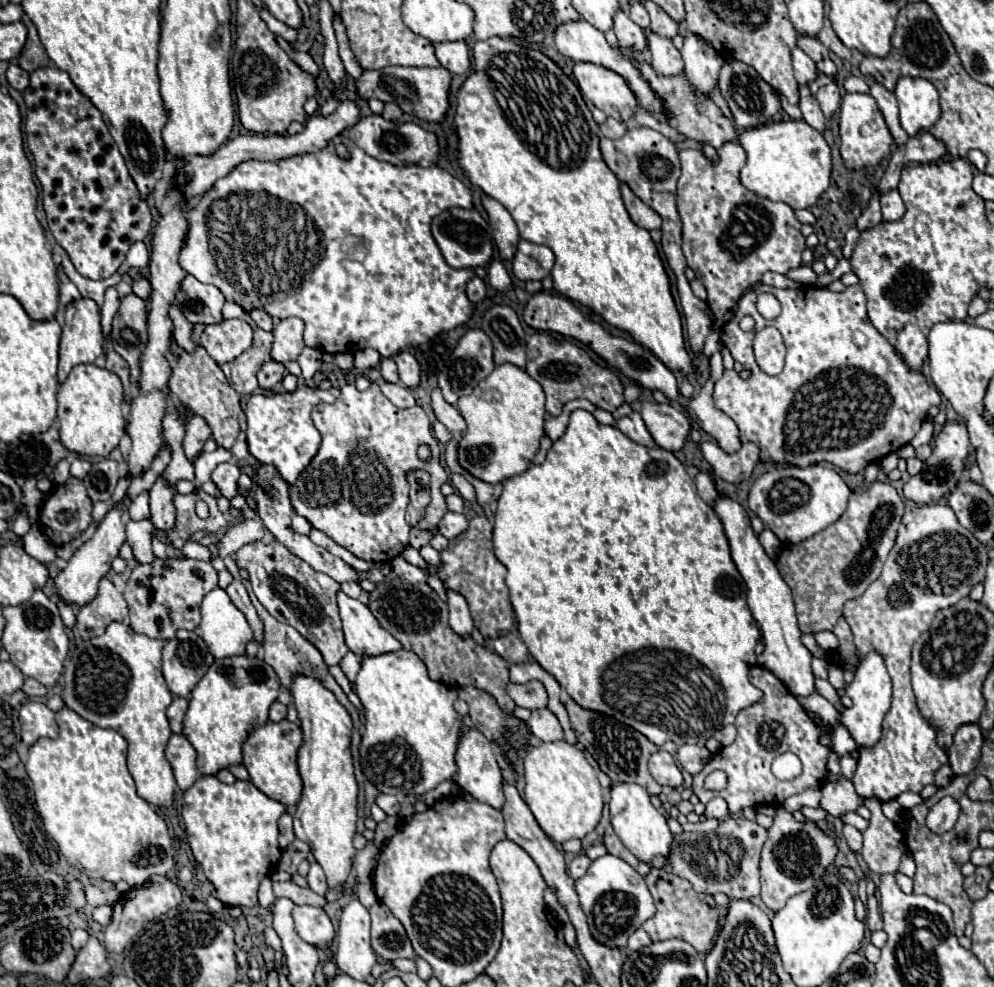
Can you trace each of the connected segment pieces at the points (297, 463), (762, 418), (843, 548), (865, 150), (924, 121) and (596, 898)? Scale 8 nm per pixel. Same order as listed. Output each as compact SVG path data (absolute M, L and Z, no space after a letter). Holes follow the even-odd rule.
M298 388L286 394L252 394L246 404L248 416L248 448L262 464L272 464L288 486L294 486L300 472L310 464L320 446L320 432L312 424L310 412L320 402L334 402L338 390Z
M758 284L740 298L734 318L722 326L720 340L736 362L752 370L752 376L750 380L742 380L736 370L724 370L724 376L714 386L714 406L736 422L742 442L758 444L762 462L794 468L806 468L816 462L830 462L846 474L858 474L870 462L878 462L886 454L906 446L920 430L928 410L932 406L940 406L940 392L936 386L930 384L922 372L910 372L892 344L868 320L866 298L860 284L848 286L840 294L818 286L782 290ZM762 292L774 294L782 304L782 314L776 320L766 320L758 314L756 298ZM744 316L752 316L756 322L750 332L740 330L740 320ZM766 326L778 328L786 344L786 364L784 370L776 376L764 374L754 360L754 332Z
M874 482L866 490L850 494L846 512L824 528L820 534L786 546L776 560L778 572L790 586L800 632L832 630L842 616L842 608L848 600L864 594L866 586L878 578L882 566L896 542L896 532L904 514L904 502L898 492L886 482Z
M846 94L842 98L840 108L840 154L846 164L846 168L864 168L864 166L876 166L880 160L890 154L892 148L892 136L884 122L882 112L878 110L874 98L870 94Z
M900 78L896 84L896 100L900 108L900 124L908 136L930 132L940 118L938 90L924 78Z
M612 854L600 856L590 864L586 874L576 880L576 892L580 896L580 906L588 916L590 932L606 946L624 948L634 928L638 930L656 914L656 906L644 878L630 864Z

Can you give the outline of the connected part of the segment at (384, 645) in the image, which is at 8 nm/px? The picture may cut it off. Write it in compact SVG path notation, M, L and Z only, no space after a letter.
M342 590L338 592L338 606L340 606L340 618L344 624L344 636L346 646L362 656L362 654L384 654L390 650L400 650L402 644L380 626L380 622L374 618L370 608L354 600Z

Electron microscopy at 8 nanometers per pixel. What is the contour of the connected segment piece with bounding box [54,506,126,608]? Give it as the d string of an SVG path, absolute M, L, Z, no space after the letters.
M114 506L114 508L106 514L106 518L100 522L100 526L98 526L98 530L94 532L94 536L74 552L74 556L68 560L68 566L66 566L64 570L60 570L58 576L54 578L54 588L56 588L58 596L60 596L66 604L80 608L80 606L90 604L90 602L96 598L100 578L106 576L106 572L110 570L112 560L118 556L118 550L120 550L120 546L122 546L124 540L126 540L126 538L124 538L124 524L122 524L120 516L122 516L122 510L120 510L118 506Z

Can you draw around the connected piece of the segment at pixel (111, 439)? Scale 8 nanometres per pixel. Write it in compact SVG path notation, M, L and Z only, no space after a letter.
M96 364L74 366L68 378L58 386L58 422L60 442L66 450L80 456L108 456L124 434L122 384L120 378Z

